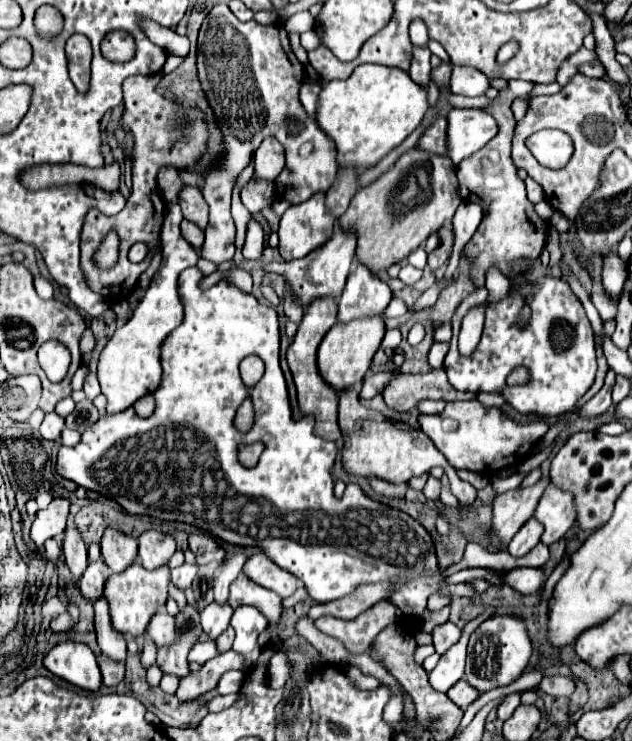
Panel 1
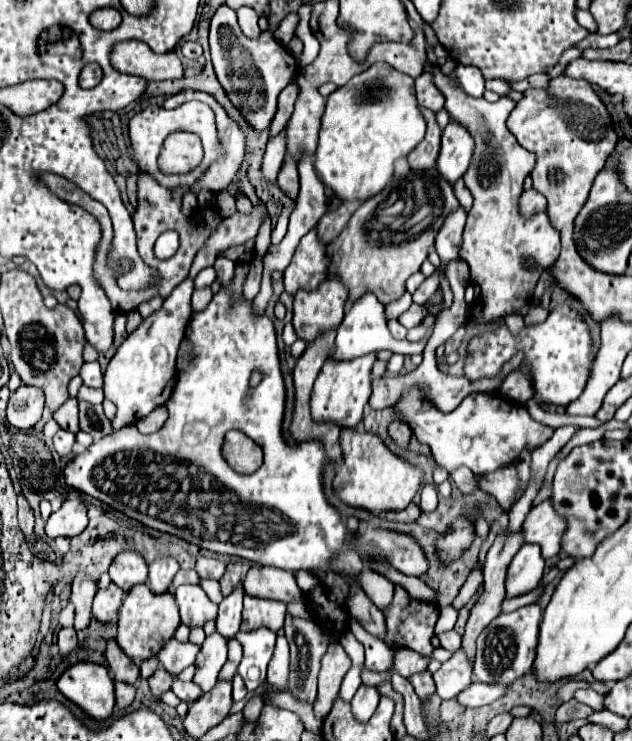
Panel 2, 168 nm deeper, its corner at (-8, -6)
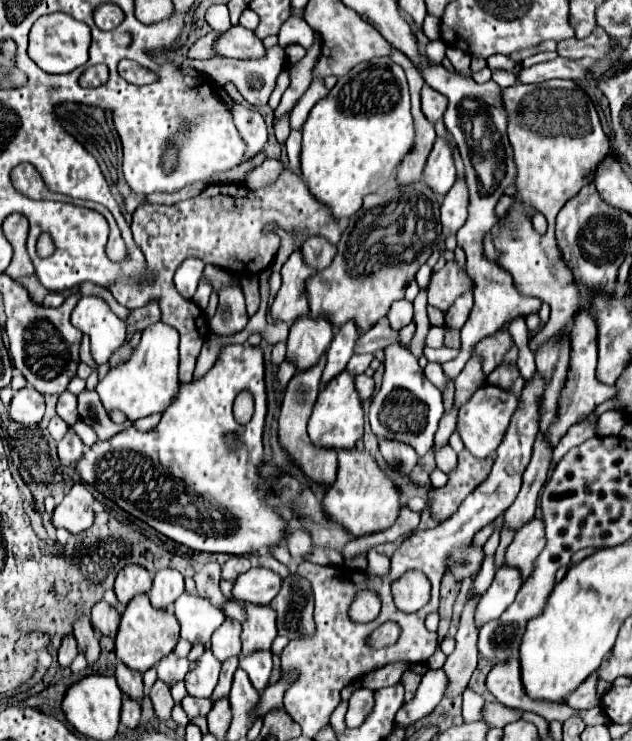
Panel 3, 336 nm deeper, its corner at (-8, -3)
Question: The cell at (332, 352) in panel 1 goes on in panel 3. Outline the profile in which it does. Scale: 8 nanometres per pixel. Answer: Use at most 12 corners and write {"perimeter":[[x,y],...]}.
{"perimeter":[[335,376],[309,418],[313,446],[351,450],[363,436],[353,376]]}

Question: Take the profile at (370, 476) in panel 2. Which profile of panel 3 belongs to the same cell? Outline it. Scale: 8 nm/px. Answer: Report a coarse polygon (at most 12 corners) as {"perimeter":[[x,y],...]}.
{"perimeter":[[339,452],[321,504],[353,538],[387,530],[399,492],[373,456]]}

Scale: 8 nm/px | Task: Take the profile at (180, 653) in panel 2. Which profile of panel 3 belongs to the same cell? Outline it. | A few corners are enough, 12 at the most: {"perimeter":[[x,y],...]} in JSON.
{"perimeter":[[173,652],[157,664],[167,686],[181,682],[189,670],[187,658]]}

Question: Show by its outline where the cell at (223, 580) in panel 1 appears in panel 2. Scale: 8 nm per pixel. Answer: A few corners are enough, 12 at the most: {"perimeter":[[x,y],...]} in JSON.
{"perimeter":[[243,585],[219,603],[217,629],[233,639],[241,625]]}

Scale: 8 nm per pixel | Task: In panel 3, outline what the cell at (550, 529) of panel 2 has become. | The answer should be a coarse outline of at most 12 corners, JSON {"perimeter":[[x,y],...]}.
{"perimeter":[[543,520],[525,524],[505,552],[505,566],[527,578],[545,548]]}

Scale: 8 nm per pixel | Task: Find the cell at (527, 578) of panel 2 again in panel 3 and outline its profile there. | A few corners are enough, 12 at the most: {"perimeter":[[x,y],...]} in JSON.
{"perimeter":[[497,570],[475,608],[477,628],[499,618],[513,604],[521,574]]}

